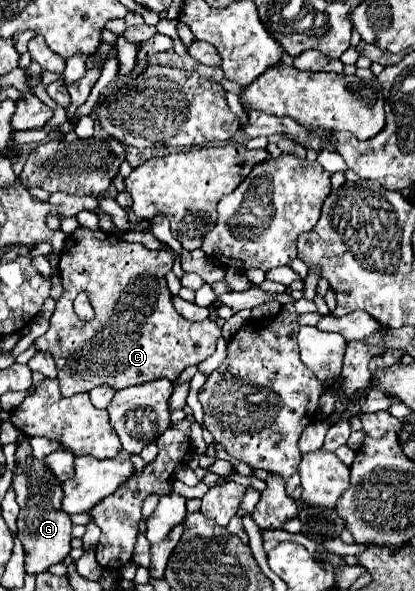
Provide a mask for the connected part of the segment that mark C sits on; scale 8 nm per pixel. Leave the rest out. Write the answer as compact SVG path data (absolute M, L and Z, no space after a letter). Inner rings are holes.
M78 227L72 235L66 237L64 249L60 253L60 279L64 293L56 299L56 309L50 319L48 331L34 339L34 347L38 351L46 351L54 357L58 367L60 391L64 397L72 397L76 393L86 393L94 387L112 387L116 391L132 385L142 385L154 379L178 379L180 373L208 359L216 349L216 339L220 337L220 327L216 321L206 319L200 323L186 321L180 313L176 313L172 305L172 295L166 287L166 273L172 271L174 257L166 251L150 251L140 243L128 243L118 239L116 235L108 235L104 231L90 231L86 227ZM78 293L86 293L90 305L94 307L94 319L82 321L72 307L72 301Z

